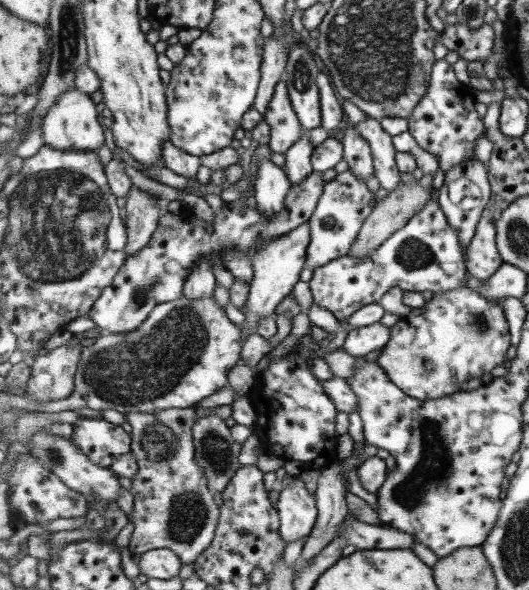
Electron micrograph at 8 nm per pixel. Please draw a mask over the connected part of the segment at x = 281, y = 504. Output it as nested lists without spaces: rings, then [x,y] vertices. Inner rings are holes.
[[[292,476],[290,484],[280,491],[276,507],[281,520],[279,531],[287,543],[310,536],[319,517],[319,508],[316,497],[308,492],[302,478]]]

